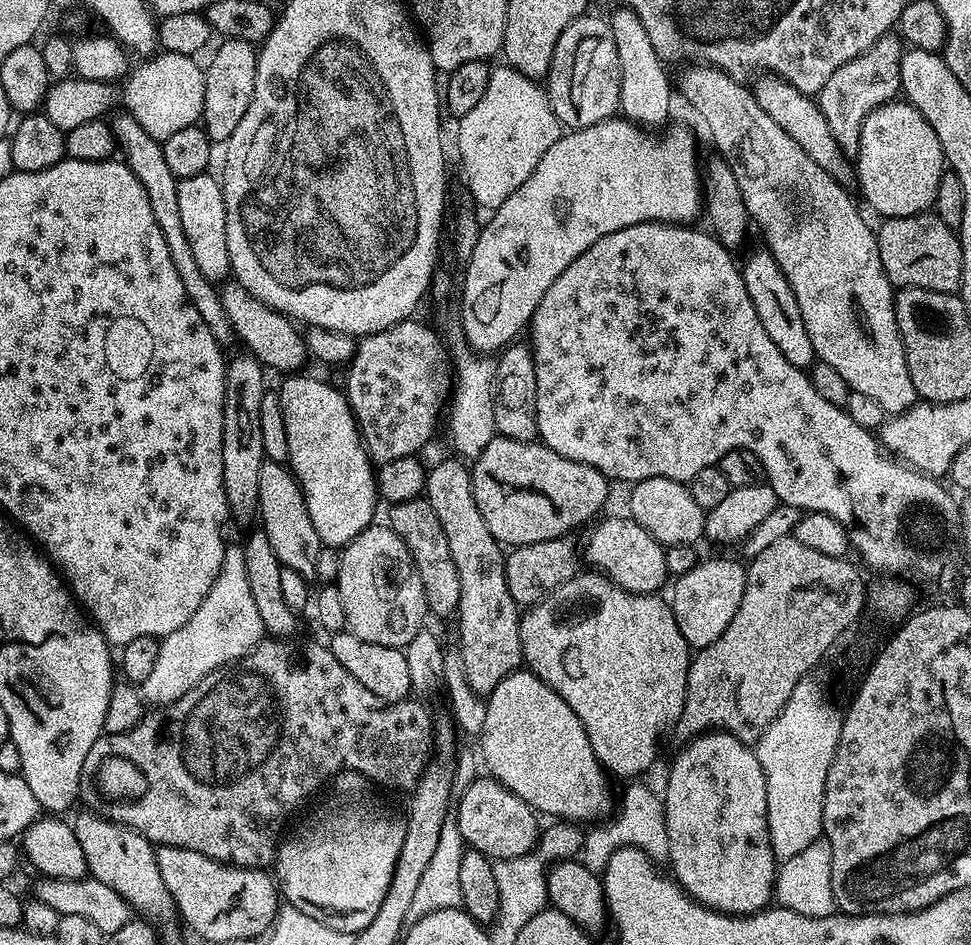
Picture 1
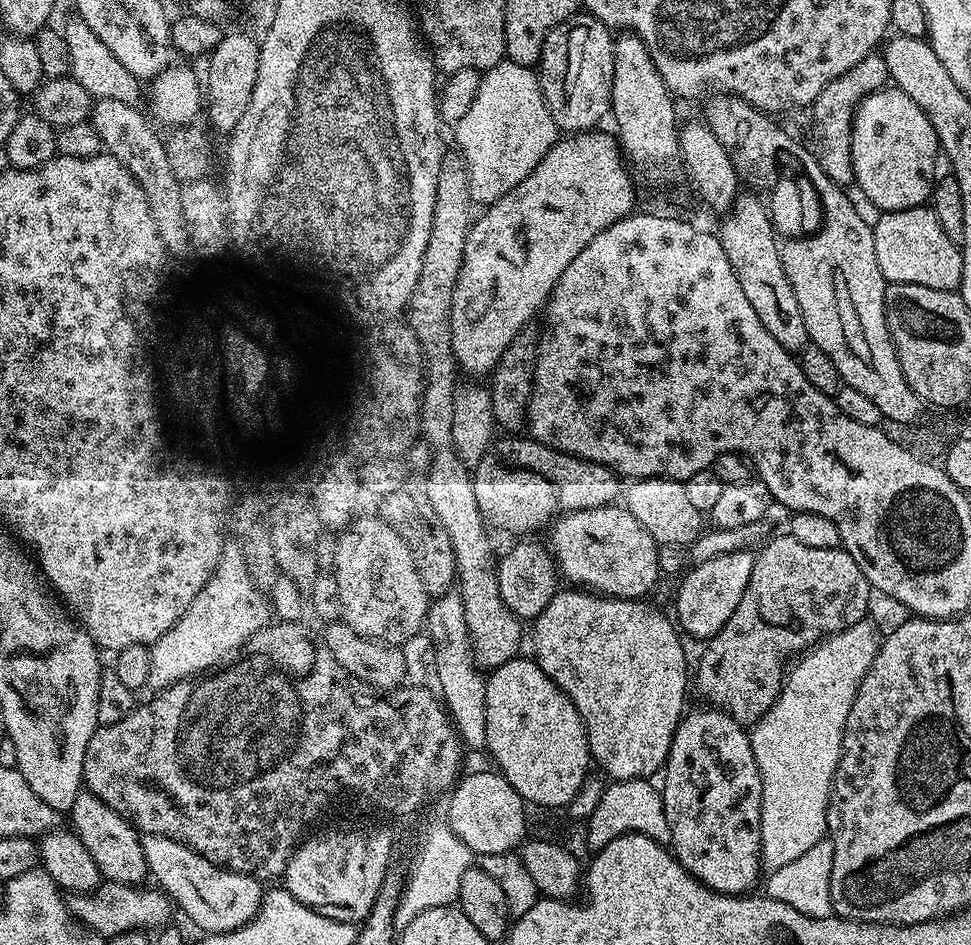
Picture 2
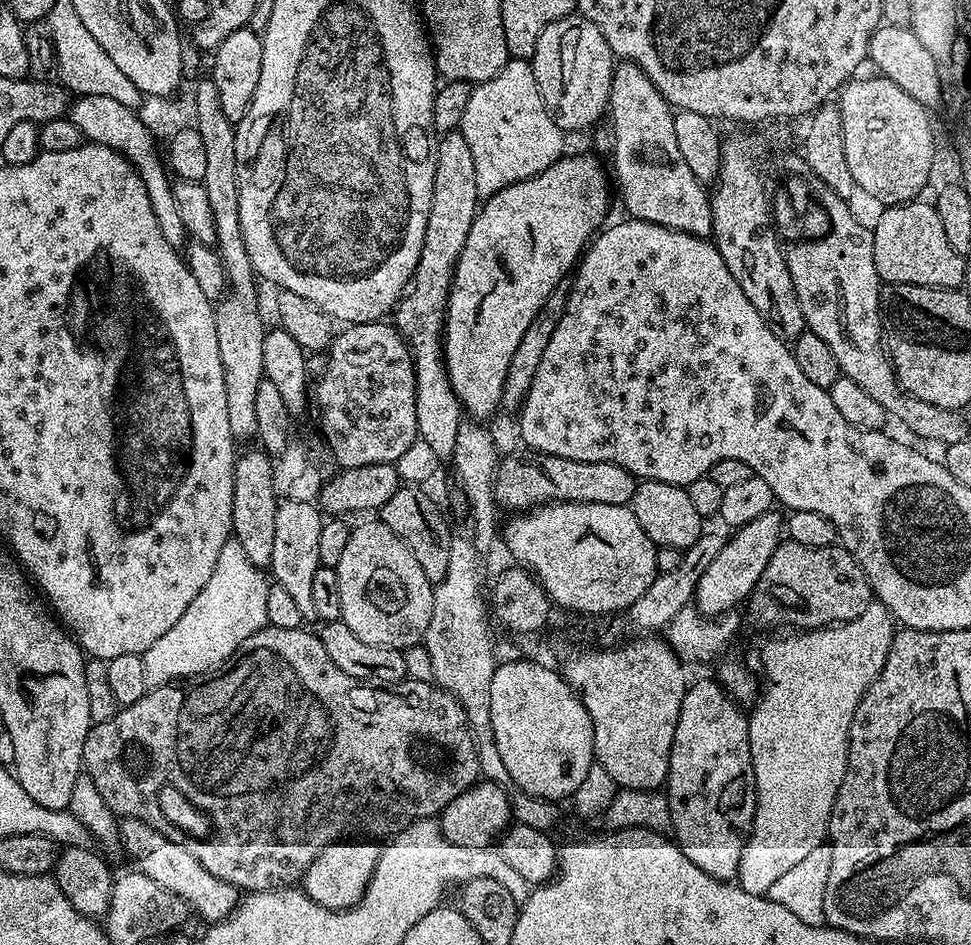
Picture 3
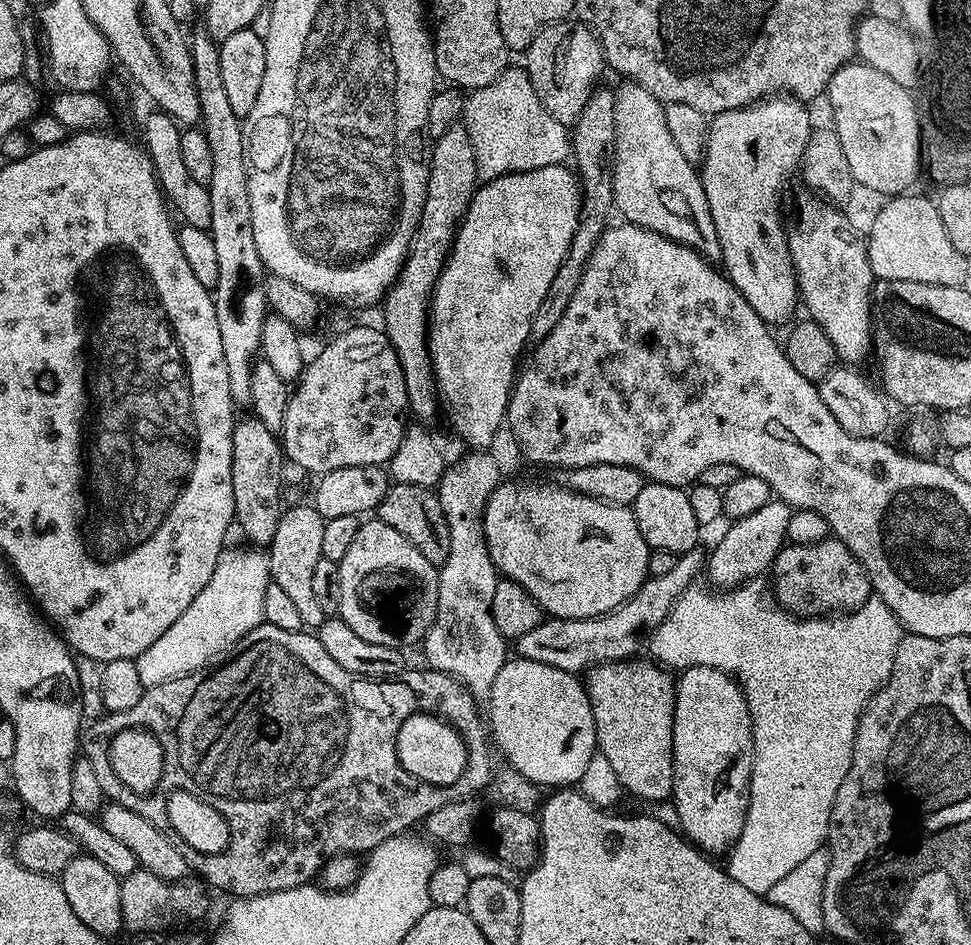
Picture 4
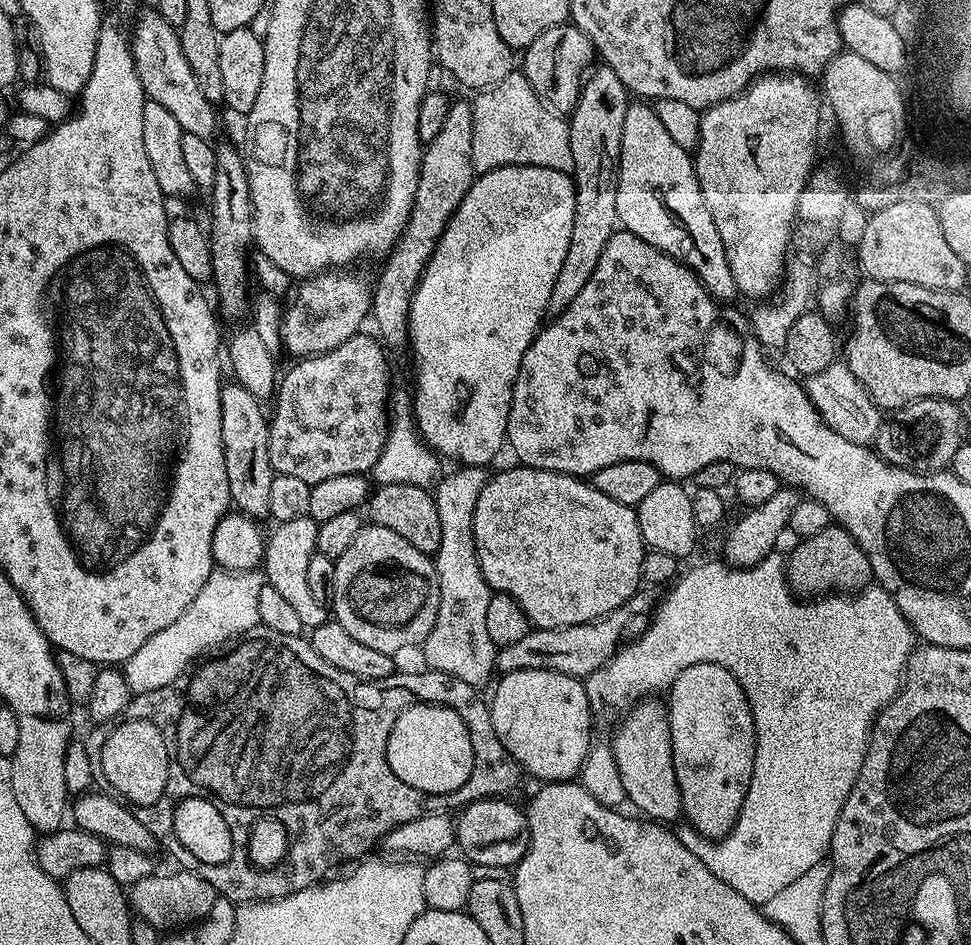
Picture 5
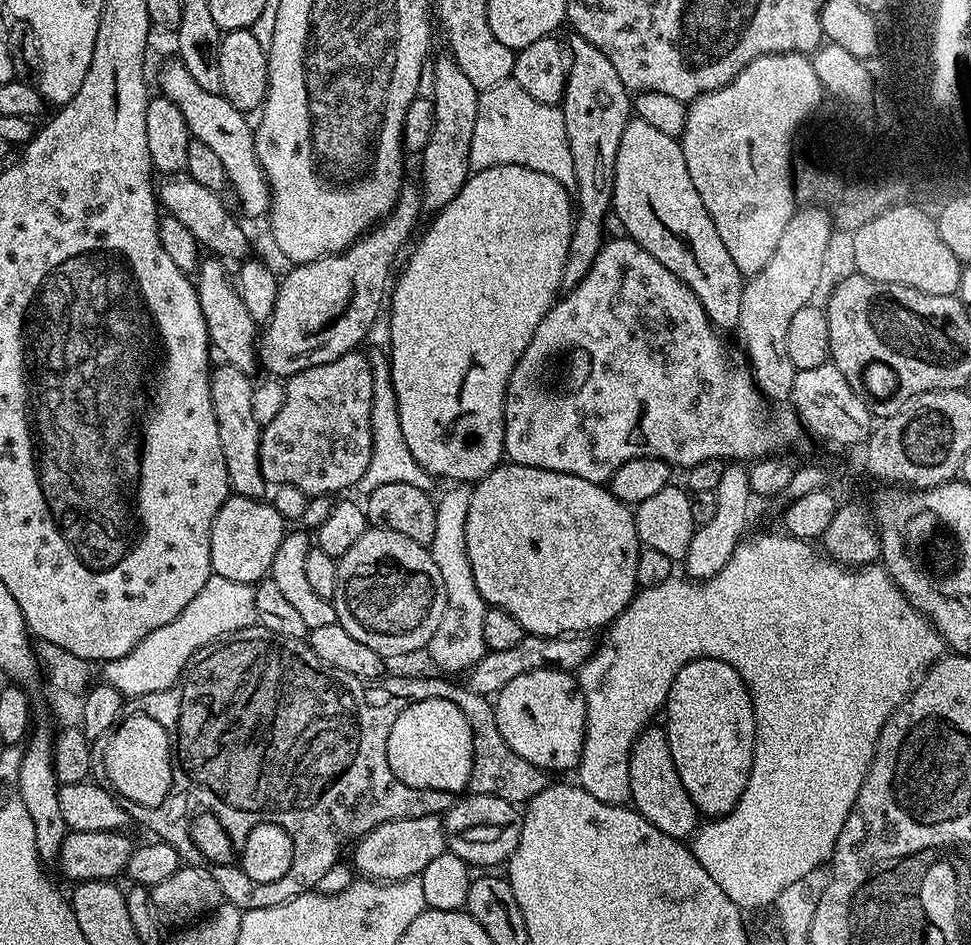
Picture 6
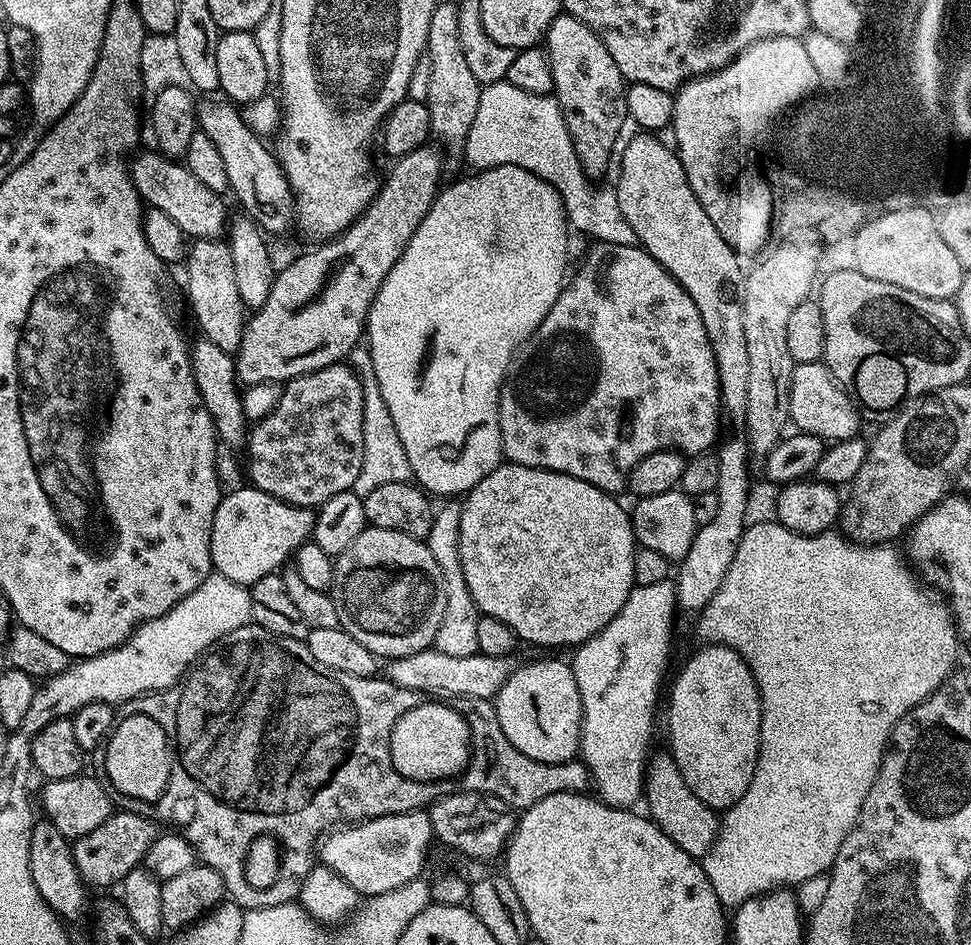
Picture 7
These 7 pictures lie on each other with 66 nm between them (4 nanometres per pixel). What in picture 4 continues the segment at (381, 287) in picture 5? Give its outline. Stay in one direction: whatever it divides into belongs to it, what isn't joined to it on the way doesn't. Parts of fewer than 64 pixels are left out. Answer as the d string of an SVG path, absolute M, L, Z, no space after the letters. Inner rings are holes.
M463 123L452 124L444 134L434 140L432 145L428 161L426 198L422 214L418 218L412 246L408 249L408 256L404 259L398 278L382 301L382 309L384 308L382 331L390 338L398 354L398 360L402 362L402 376L406 378L408 411L415 419L417 416L420 419L417 421L420 422L428 422L424 420L432 420L442 412L442 401L438 395L436 378L432 370L432 353L428 346L432 291L436 289L438 278L448 263L448 254L456 241L456 231L464 221L472 196L478 187L474 146Z

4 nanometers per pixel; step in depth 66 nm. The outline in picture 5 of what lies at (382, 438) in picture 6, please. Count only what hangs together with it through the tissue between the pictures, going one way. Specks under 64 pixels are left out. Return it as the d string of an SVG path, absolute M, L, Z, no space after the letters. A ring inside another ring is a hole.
M404 388L391 393L390 419L388 421L388 437L382 446L382 454L378 454L378 462L374 462L370 476L377 485L405 484L406 486L422 486L432 490L440 483L441 457L425 444L424 439L416 431L414 400Z

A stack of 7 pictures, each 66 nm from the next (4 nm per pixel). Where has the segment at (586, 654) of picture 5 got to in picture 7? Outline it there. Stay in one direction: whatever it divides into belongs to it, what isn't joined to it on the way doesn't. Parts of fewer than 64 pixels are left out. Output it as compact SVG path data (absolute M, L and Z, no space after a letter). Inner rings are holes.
M425 650L415 652L409 656L398 656L391 661L392 664L386 672L387 679L393 684L397 684L399 688L409 688L421 694L427 692L445 692L448 696L460 696L459 698L467 698L469 700L492 700L500 691L502 686L506 686L506 682L510 678L510 674L516 671L518 664L512 656L503 656L502 658L494 658L490 654L482 654L475 652L473 656L466 658L453 658L450 654L442 654L435 650Z

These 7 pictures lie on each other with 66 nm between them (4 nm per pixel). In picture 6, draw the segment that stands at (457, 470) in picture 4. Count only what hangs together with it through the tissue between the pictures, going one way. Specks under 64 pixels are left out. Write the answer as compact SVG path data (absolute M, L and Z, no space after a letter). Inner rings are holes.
M464 482L445 488L448 489L436 500L430 551L434 566L438 566L442 574L442 586L446 586L446 610L442 610L442 622L438 622L434 638L430 638L426 655L442 671L464 674L488 651L486 637L482 634L482 618L486 618L489 605L485 604L482 594L478 594L478 586L474 586L474 572L470 570L470 558L466 554L466 513L470 511L472 488Z

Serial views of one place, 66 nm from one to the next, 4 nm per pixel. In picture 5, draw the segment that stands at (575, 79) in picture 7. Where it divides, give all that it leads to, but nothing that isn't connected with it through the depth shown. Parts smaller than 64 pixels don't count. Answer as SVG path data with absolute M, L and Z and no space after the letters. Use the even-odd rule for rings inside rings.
M593 67L585 75L584 83L580 85L580 97L567 117L570 154L574 158L570 175L576 186L574 226L570 230L570 250L566 250L562 270L558 270L558 278L554 278L554 290L550 290L547 315L552 318L566 311L570 302L578 298L582 286L590 282L590 274L594 274L594 266L598 266L598 258L602 258L602 250L606 250L606 242L618 224L616 173L620 171L622 126L626 123L630 93L622 86L622 78L618 78L614 70L599 67Z

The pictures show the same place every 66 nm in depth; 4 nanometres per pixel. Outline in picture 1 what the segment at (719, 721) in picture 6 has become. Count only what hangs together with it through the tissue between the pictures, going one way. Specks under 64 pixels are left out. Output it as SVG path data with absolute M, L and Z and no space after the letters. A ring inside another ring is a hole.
M713 730L691 737L685 744L688 745L677 754L668 772L668 785L662 791L671 875L689 896L708 908L731 912L734 916L759 912L769 907L773 899L778 867L770 846L762 766L755 751L728 732Z

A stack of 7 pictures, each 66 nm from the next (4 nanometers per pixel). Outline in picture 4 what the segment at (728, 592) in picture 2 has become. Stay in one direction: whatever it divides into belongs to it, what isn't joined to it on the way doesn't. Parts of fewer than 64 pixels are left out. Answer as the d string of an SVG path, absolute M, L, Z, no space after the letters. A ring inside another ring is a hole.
M768 500L762 510L746 514L746 518L733 520L727 526L724 537L706 556L706 576L717 589L739 588L747 580L763 577L771 569L777 554L786 543L786 526L790 526L790 514L794 511L785 500Z

